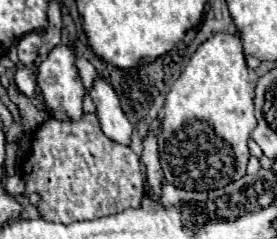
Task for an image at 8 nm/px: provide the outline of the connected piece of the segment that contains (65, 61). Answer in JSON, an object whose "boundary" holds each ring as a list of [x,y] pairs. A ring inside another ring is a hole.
{"boundary":[[[60,44],[50,50],[48,58],[38,68],[38,86],[40,86],[40,92],[44,94],[46,108],[50,110],[50,114],[54,118],[78,120],[84,114],[82,112],[82,98],[86,92],[84,92],[84,84],[80,80],[78,68],[76,68],[76,54],[74,54],[72,44]]]}

